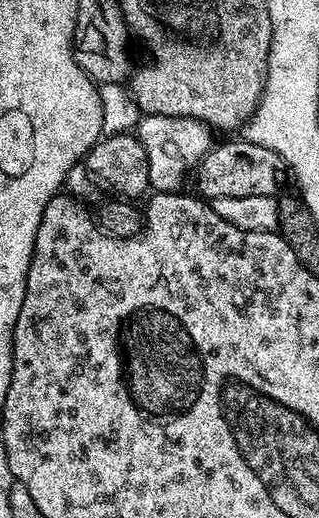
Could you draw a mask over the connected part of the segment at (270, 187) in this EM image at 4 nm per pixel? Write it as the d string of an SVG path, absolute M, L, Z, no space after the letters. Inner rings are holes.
M224 139L224 142L213 144L210 152L200 160L194 170L199 196L204 199L225 197L226 199L246 199L250 195L266 195L276 197L276 188L290 177L288 164L282 155L274 155L274 151L266 147L258 147L258 143L250 143L243 139Z

